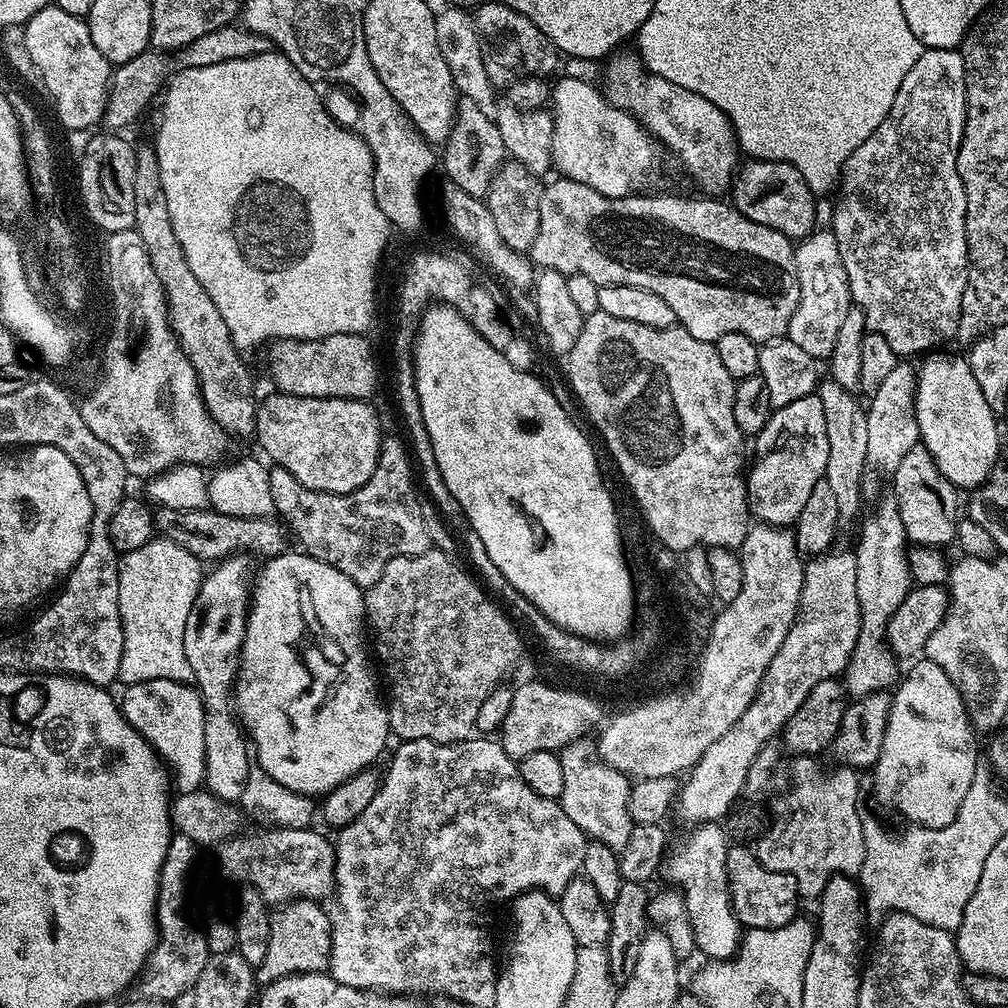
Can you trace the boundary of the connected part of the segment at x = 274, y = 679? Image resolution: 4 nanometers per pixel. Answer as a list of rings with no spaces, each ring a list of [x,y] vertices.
[[[289,550],[281,556],[273,556],[263,561],[264,569],[257,571],[250,589],[248,621],[244,631],[244,641],[240,647],[240,668],[236,671],[234,689],[234,712],[242,725],[251,747],[254,749],[255,763],[263,769],[274,782],[286,786],[286,790],[296,792],[309,798],[323,798],[333,792],[346,778],[363,772],[365,768],[375,765],[384,743],[390,740],[388,726],[388,705],[385,697],[380,697],[380,688],[368,669],[368,652],[364,649],[364,632],[366,636],[366,617],[364,614],[365,589],[358,587],[353,580],[346,578],[342,570],[334,570],[326,562],[309,556],[303,550]]]

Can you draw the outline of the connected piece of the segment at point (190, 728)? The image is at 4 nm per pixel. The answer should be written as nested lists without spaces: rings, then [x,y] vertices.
[[[147,680],[127,685],[123,690],[120,711],[165,765],[170,766],[175,791],[199,789],[204,783],[204,701],[199,691],[191,683],[179,684],[173,680]]]

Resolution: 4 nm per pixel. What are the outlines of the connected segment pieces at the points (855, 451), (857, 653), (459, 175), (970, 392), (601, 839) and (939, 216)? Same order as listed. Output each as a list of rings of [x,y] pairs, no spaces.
[[[830,378],[819,381],[818,395],[822,402],[822,411],[826,414],[826,439],[830,442],[830,454],[826,458],[823,479],[830,486],[834,499],[838,501],[841,525],[847,526],[856,515],[861,515],[860,491],[864,488],[864,472],[866,473],[868,462],[866,442],[870,439],[870,434],[866,430],[868,414],[865,405],[860,405],[853,393],[838,386],[838,382]]]
[[[888,494],[881,502],[880,508],[876,508],[868,517],[863,517],[864,525],[860,528],[860,541],[854,545],[856,554],[856,569],[858,570],[858,602],[860,603],[860,633],[858,634],[858,642],[854,646],[854,650],[850,654],[850,662],[848,667],[842,673],[842,683],[846,689],[847,695],[852,698],[868,696],[871,692],[883,692],[891,689],[897,683],[896,676],[897,657],[888,646],[888,623],[894,614],[894,610],[898,610],[898,606],[902,606],[902,602],[906,598],[906,594],[911,592],[914,587],[912,571],[908,565],[908,553],[910,551],[910,541],[906,530],[902,526],[902,514],[896,503],[896,497]]]
[[[461,99],[456,105],[456,117],[446,143],[443,145],[442,166],[451,183],[457,184],[466,194],[487,197],[490,182],[506,158],[502,134],[495,119],[483,113],[478,102]]]
[[[932,350],[918,364],[916,373],[916,417],[920,427],[922,447],[931,454],[938,470],[957,490],[975,490],[985,484],[992,469],[1001,459],[1000,428],[996,425],[997,413],[986,402],[982,390],[974,378],[974,370],[970,370],[967,359],[963,355],[947,356],[944,350]]]
[[[588,738],[573,740],[560,749],[558,755],[562,762],[562,794],[558,803],[566,810],[570,822],[582,829],[589,841],[605,844],[613,850],[624,848],[633,825],[629,777],[604,763],[597,745],[593,741],[591,744]]]
[[[924,48],[918,62],[910,66],[910,74],[902,78],[902,86],[898,86],[898,94],[894,94],[894,106],[882,118],[878,130],[858,146],[846,158],[842,169],[842,179],[838,191],[844,201],[836,208],[832,216],[830,231],[838,242],[838,254],[842,254],[842,266],[846,266],[848,285],[852,291],[852,303],[863,314],[865,329],[884,336],[890,348],[898,356],[916,354],[920,350],[926,352],[938,347],[958,334],[958,322],[961,316],[962,294],[968,285],[968,239],[966,238],[966,194],[962,186],[962,178],[956,169],[956,159],[960,149],[960,139],[964,133],[964,115],[966,114],[966,98],[964,97],[964,58],[956,48]]]

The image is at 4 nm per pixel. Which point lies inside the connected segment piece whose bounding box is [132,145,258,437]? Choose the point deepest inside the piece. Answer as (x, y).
(226, 386)

